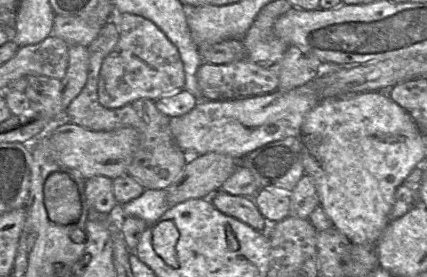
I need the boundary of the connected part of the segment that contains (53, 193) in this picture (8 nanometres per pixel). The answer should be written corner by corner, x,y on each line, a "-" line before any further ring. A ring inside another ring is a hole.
54,173
46,182
46,210
49,219
57,225
76,223
81,218
82,203
80,197
84,193
80,184
75,183
66,174

